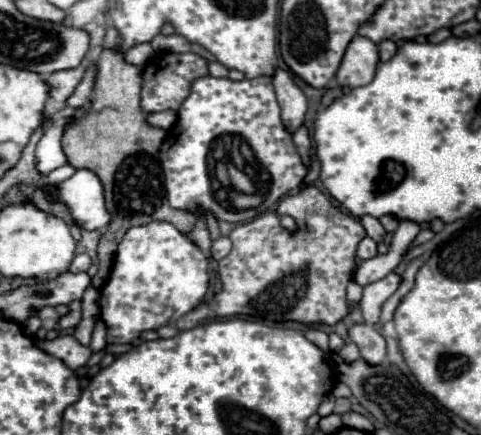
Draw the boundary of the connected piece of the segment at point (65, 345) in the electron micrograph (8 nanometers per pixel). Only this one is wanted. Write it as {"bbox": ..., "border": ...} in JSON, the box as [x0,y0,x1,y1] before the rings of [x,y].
{"bbox":[33,335,91,369],"border":[[[63,335],[63,337],[57,337],[53,341],[43,341],[43,339],[33,337],[33,341],[45,353],[57,357],[65,365],[69,365],[71,369],[83,367],[87,363],[87,359],[91,357],[91,349],[85,347],[85,345],[81,345],[73,335]]]}

